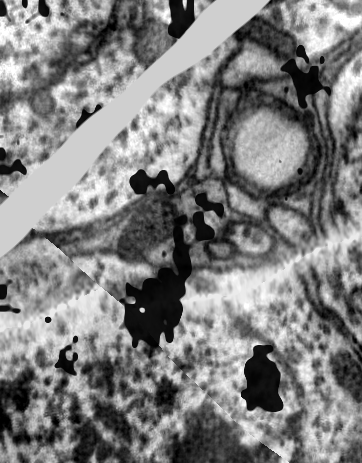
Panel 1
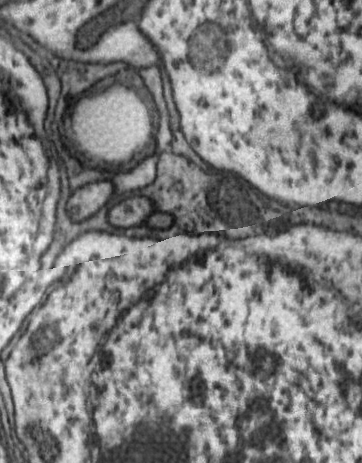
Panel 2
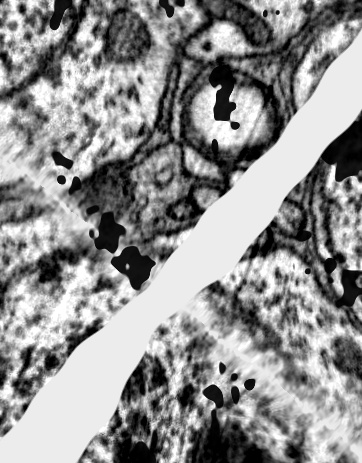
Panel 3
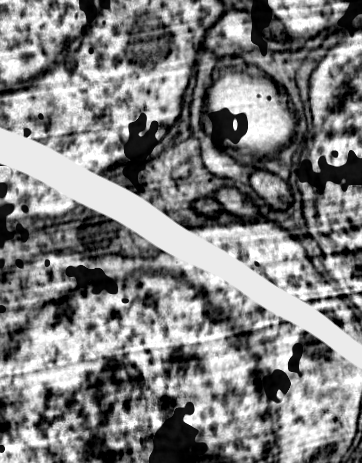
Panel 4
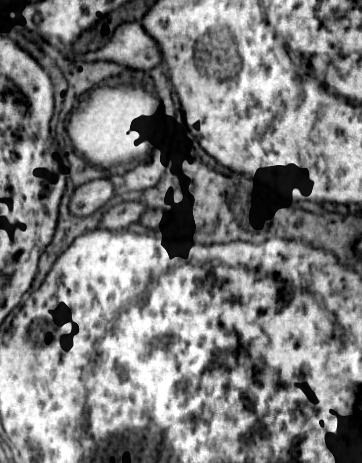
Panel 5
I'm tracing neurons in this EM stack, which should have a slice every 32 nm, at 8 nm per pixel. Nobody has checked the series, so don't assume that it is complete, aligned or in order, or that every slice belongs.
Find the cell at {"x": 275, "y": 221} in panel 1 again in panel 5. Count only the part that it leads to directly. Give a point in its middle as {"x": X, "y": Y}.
{"x": 87, "y": 200}

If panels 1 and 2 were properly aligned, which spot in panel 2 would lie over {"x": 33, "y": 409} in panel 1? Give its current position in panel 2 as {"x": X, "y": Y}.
{"x": 332, "y": 399}

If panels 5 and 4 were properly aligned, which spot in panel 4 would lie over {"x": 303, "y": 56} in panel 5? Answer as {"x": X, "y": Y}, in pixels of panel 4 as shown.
{"x": 66, "y": 42}

